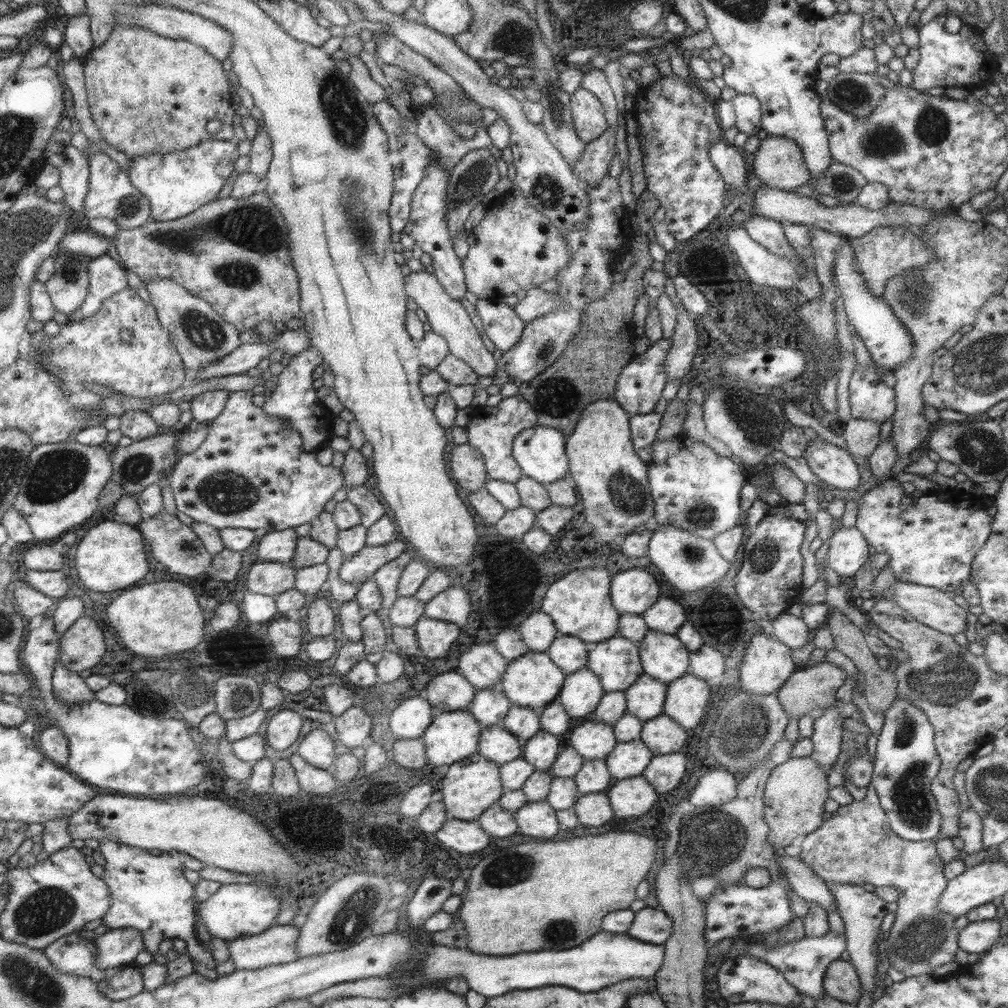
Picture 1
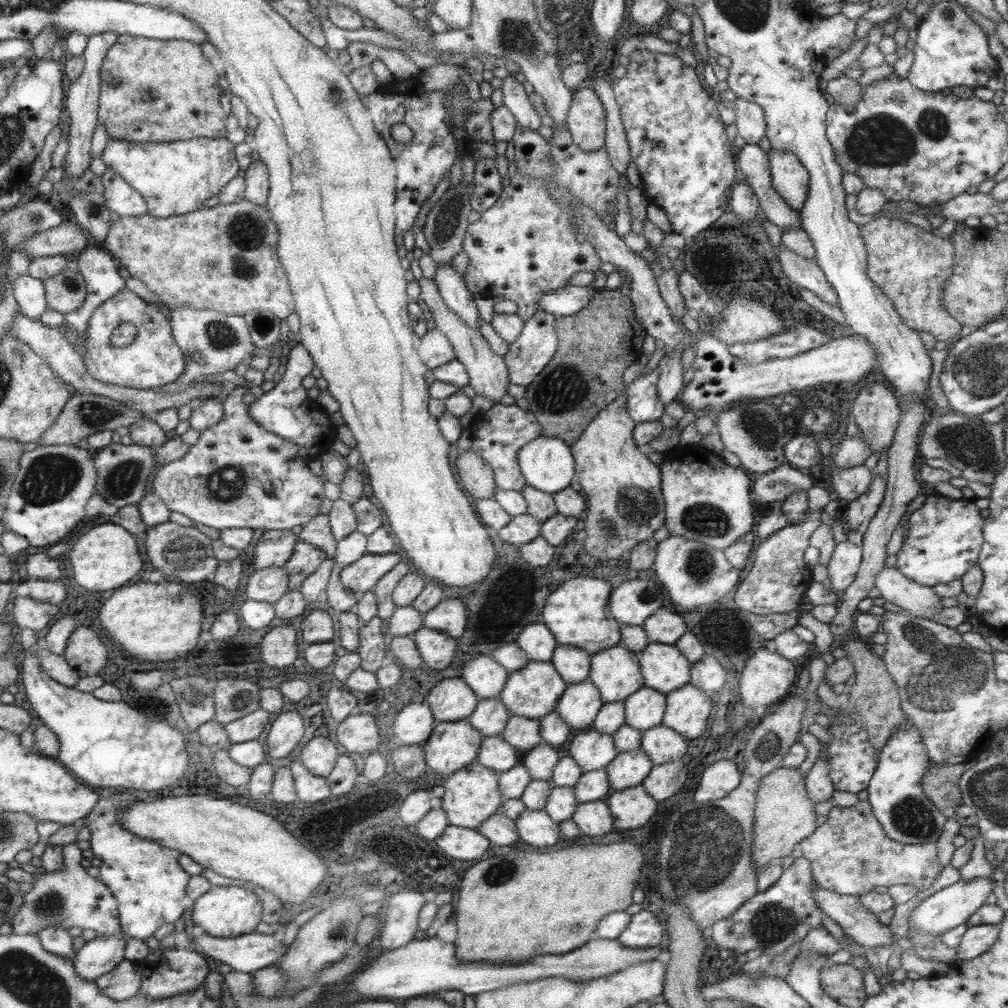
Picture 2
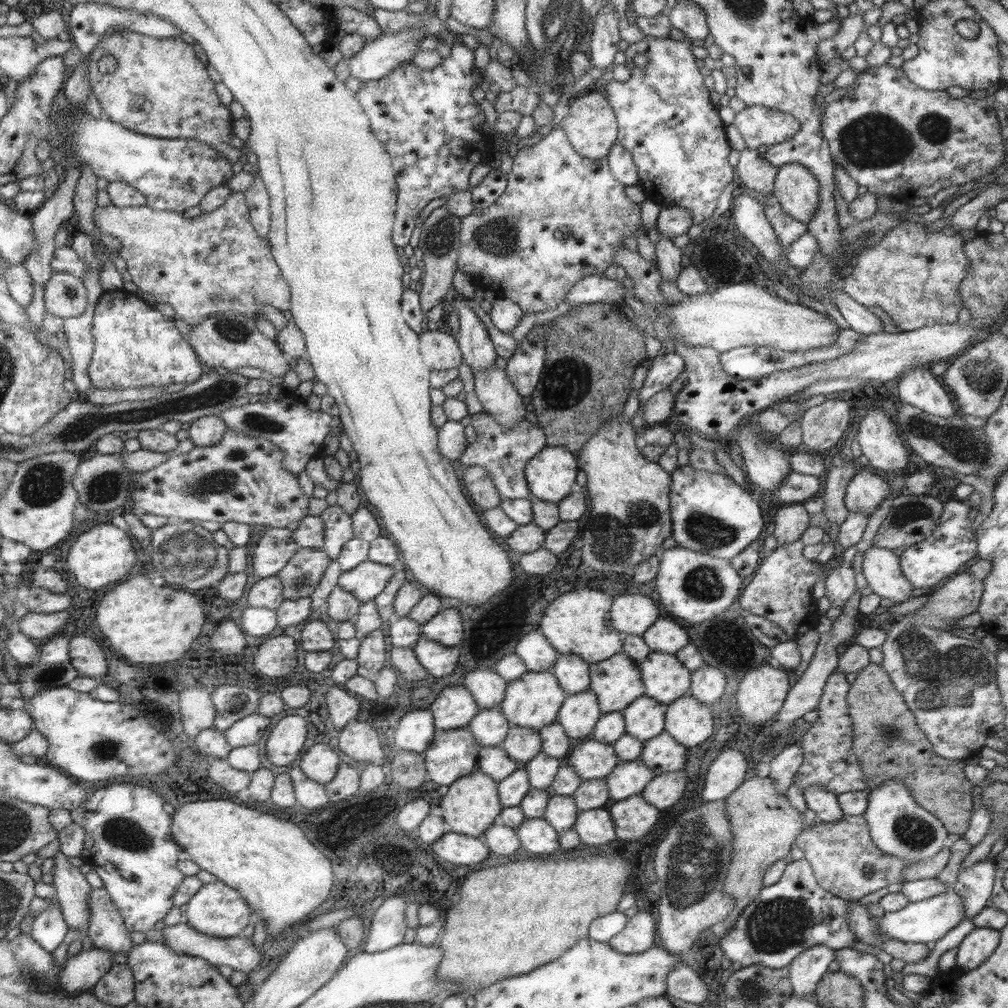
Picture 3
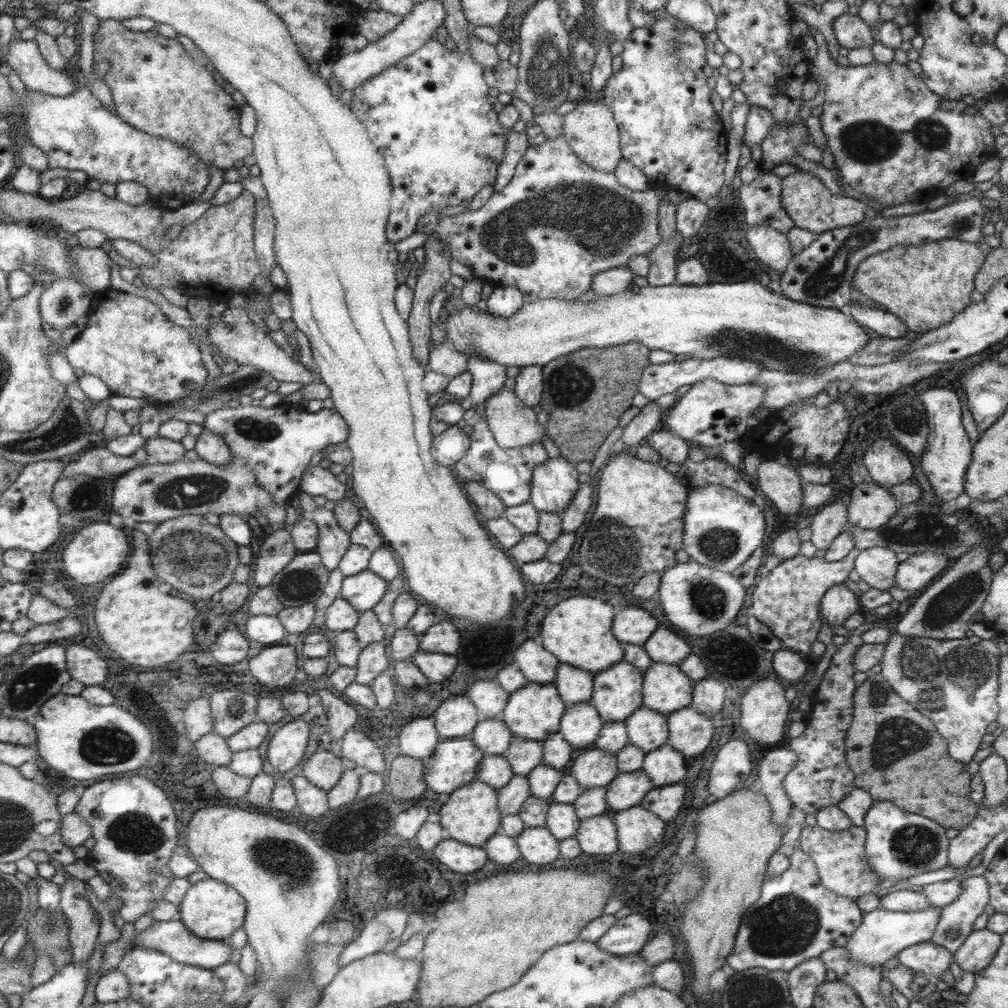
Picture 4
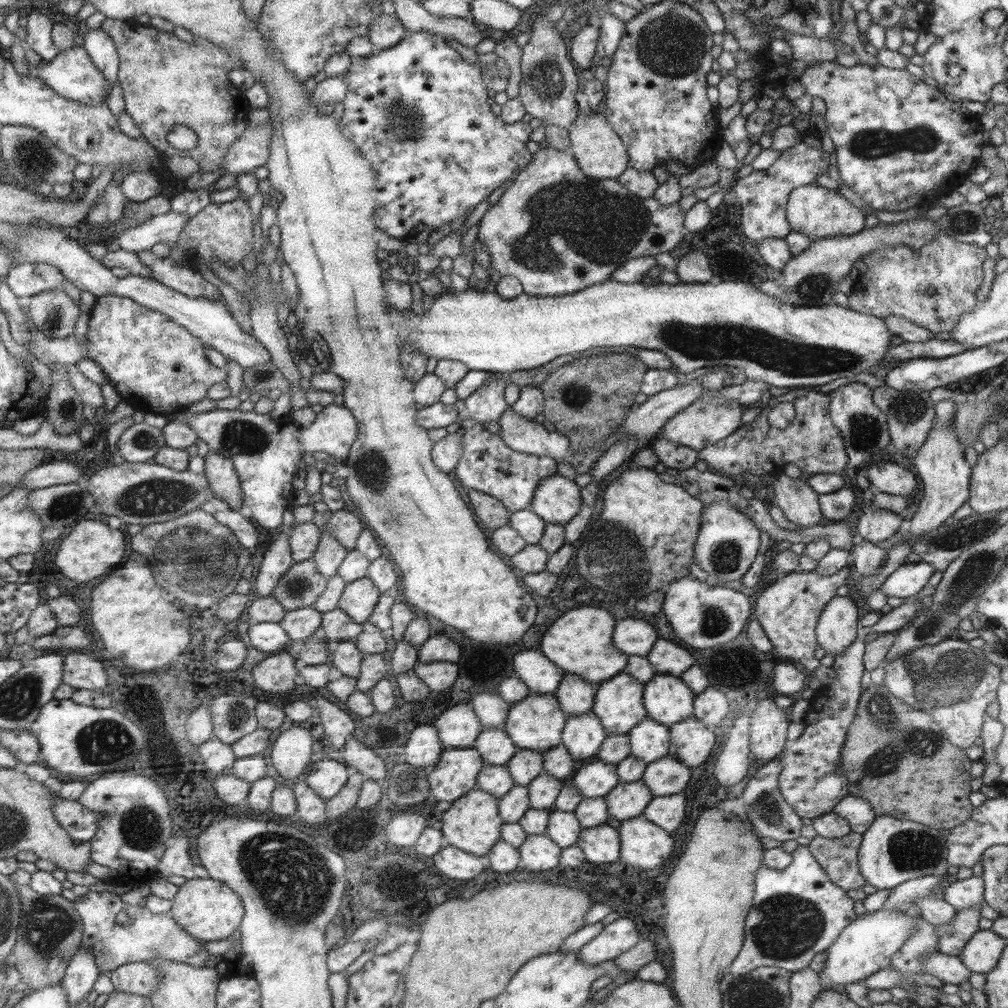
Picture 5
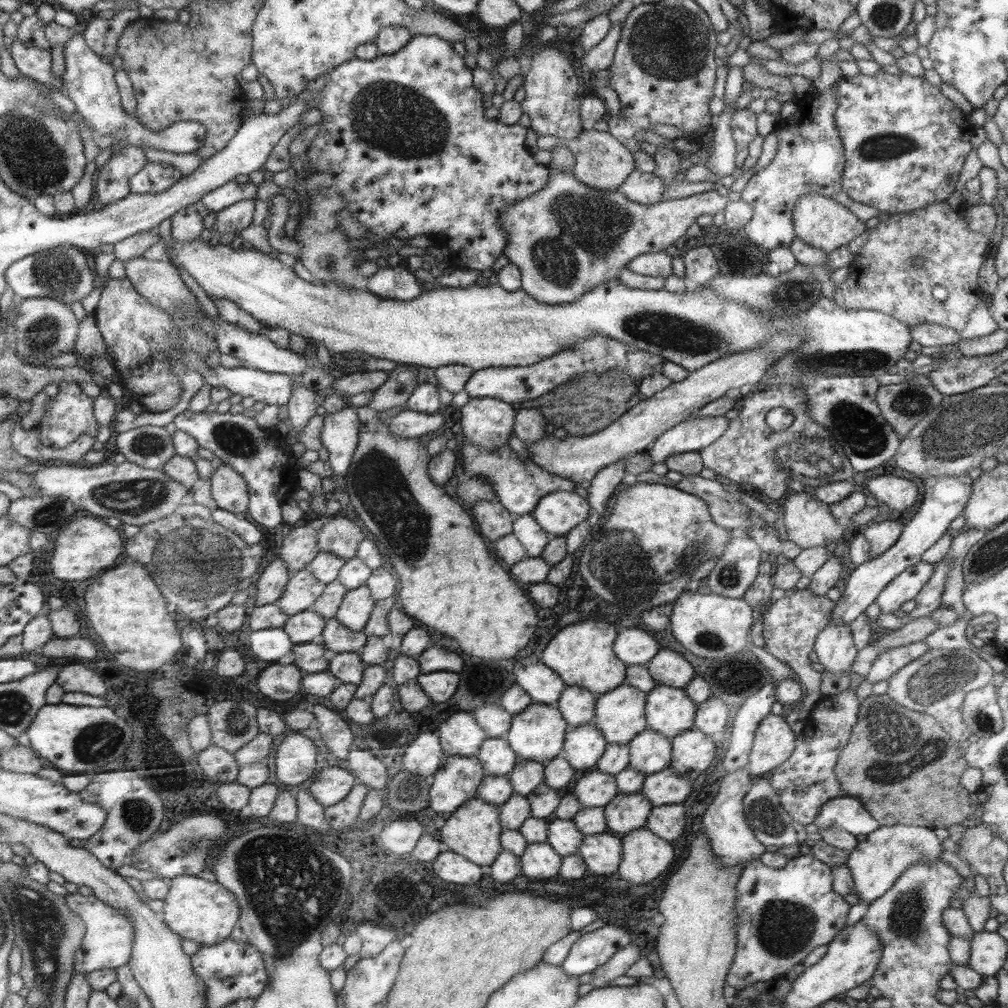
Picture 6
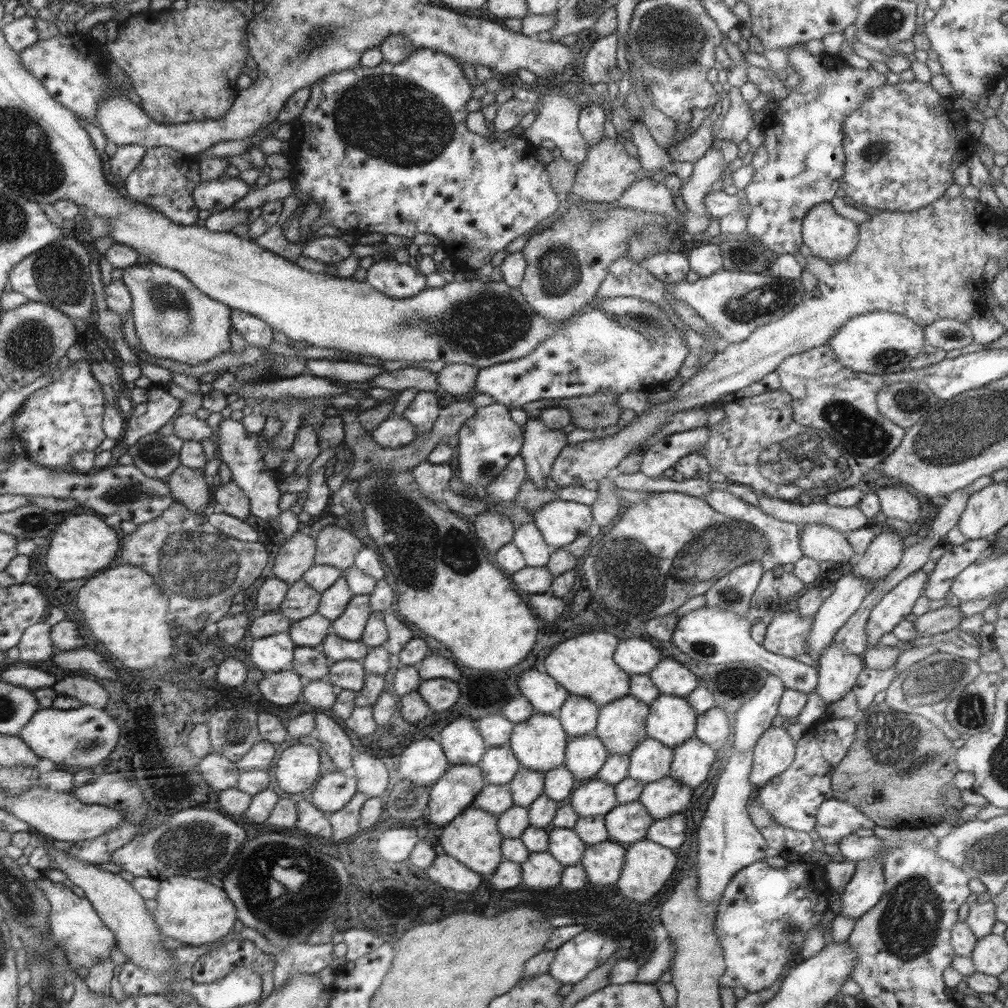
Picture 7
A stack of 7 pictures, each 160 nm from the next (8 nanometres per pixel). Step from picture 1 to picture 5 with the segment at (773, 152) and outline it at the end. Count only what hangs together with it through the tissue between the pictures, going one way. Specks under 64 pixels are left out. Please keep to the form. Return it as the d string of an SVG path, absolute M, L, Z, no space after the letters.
M815 184L793 188L786 202L786 221L791 231L801 232L812 241L834 236L849 236L865 226L864 214L834 190Z

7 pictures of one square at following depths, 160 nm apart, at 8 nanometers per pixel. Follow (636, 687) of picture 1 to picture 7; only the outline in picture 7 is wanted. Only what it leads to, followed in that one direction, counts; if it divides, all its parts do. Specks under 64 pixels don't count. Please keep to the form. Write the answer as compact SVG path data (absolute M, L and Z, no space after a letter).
M645 737L629 754L628 776L645 783L669 776L672 748Z

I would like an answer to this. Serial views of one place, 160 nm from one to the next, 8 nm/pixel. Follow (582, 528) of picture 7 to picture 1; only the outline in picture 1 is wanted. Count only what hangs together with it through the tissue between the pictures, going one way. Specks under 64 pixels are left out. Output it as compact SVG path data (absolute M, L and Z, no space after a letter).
M535 425L513 438L511 456L523 475L546 487L568 472L565 441L555 428Z

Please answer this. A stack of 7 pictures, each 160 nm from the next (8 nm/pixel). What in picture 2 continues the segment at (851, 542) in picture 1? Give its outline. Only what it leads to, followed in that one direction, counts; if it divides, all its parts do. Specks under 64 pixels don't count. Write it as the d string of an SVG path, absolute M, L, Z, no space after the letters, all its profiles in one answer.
M844 540L837 542L826 563L829 586L835 593L841 593L853 580L862 557L862 545Z

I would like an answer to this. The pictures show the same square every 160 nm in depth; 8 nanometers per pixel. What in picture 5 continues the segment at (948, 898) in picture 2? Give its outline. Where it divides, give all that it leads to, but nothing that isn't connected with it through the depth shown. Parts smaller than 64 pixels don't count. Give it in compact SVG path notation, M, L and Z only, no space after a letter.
M877 910L858 915L839 933L829 946L823 970L817 973L819 986L823 990L832 990L833 985L851 984L871 976L871 974L888 966L891 957L903 946L914 931L913 918L903 912Z

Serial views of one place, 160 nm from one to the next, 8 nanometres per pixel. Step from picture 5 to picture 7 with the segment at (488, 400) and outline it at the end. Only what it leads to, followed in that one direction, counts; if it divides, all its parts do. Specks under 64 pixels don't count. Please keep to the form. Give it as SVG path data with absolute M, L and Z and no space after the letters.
M494 403L477 407L475 414L467 418L456 436L458 444L454 451L458 458L461 483L470 491L473 490L474 496L479 496L507 461L517 455L521 448L523 430L511 420L508 407Z

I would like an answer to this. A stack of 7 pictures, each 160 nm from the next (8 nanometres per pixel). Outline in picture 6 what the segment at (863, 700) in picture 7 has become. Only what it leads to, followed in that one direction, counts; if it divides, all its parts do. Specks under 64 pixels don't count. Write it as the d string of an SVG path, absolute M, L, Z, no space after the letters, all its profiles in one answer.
M913 642L900 647L887 649L879 654L871 664L865 681L873 684L879 680L887 680L891 673L899 670L911 660L919 658L928 648L925 642Z

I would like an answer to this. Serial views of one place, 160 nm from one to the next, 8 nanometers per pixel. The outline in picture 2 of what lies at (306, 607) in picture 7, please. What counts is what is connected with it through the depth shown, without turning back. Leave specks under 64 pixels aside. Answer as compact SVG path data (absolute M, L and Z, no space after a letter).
M298 540L291 556L282 566L287 573L288 590L298 590L301 581L327 558L328 556L316 546Z

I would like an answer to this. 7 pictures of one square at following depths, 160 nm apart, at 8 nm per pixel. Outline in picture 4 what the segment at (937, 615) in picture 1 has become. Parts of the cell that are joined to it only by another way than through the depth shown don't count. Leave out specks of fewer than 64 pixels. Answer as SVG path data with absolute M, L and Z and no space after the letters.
M871 547L858 552L854 570L869 587L877 590L893 588L897 570L895 551L883 547Z

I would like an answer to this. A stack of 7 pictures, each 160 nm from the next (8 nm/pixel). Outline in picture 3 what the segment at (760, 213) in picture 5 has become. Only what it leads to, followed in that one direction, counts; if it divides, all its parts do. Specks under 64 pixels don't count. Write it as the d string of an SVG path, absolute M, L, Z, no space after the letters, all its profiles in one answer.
M773 194L763 195L765 195L763 210L766 219L774 230L779 246L786 248L796 238L799 238L799 236L806 232L806 224L792 219L791 216L785 214Z

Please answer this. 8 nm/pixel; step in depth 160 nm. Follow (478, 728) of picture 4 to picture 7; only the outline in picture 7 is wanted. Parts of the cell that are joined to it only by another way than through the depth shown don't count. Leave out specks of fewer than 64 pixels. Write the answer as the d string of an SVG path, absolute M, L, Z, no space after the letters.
M507 746L486 747L478 767L483 773L484 784L504 785L515 776L520 764Z

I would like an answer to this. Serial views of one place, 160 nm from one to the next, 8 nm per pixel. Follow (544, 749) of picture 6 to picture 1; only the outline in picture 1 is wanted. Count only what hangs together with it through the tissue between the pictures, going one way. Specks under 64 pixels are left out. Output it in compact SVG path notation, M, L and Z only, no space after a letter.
M528 649L517 658L510 660L501 675L498 689L513 705L531 707L535 711L545 708L551 701L555 701L565 680L565 673L551 662L546 652L537 652Z

